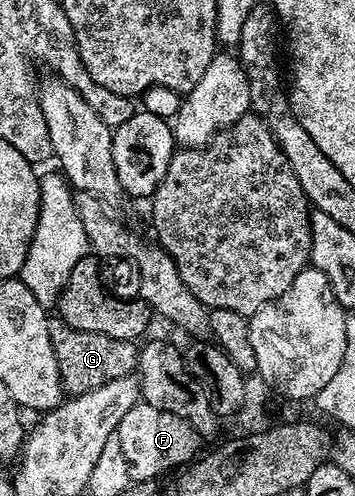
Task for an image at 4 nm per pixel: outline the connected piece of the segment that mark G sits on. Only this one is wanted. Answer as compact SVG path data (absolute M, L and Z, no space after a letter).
M59 319L49 320L48 330L65 394L85 393L94 387L102 387L102 383L110 383L110 379L122 379L137 372L140 349L136 341L114 339L94 331L78 331Z

